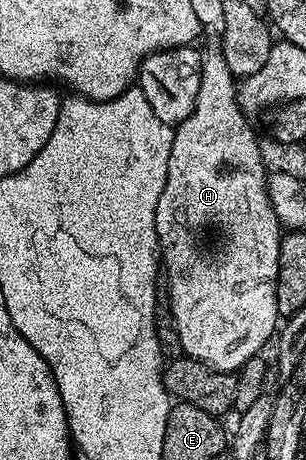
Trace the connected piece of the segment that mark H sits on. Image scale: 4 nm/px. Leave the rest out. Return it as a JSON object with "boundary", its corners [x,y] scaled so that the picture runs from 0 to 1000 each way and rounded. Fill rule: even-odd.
{"boundary":[[[719,98],[667,102],[657,120],[657,174],[650,209],[637,213],[637,235],[611,261],[598,261],[565,285],[559,313],[559,348],[546,348],[546,400],[533,400],[533,420],[520,424],[520,443],[507,452],[507,504],[523,559],[533,563],[533,587],[552,593],[546,637],[559,678],[572,696],[572,713],[585,722],[585,739],[598,748],[605,770],[637,785],[683,796],[696,804],[771,809],[788,802],[810,778],[837,778],[856,767],[866,750],[882,750],[912,709],[912,685],[902,670],[905,602],[912,600],[912,530],[925,493],[899,470],[899,452],[879,433],[873,402],[873,367],[853,346],[853,326],[840,320],[840,291],[814,276],[817,259],[775,222],[778,180],[768,176],[758,141],[739,130]]]}

